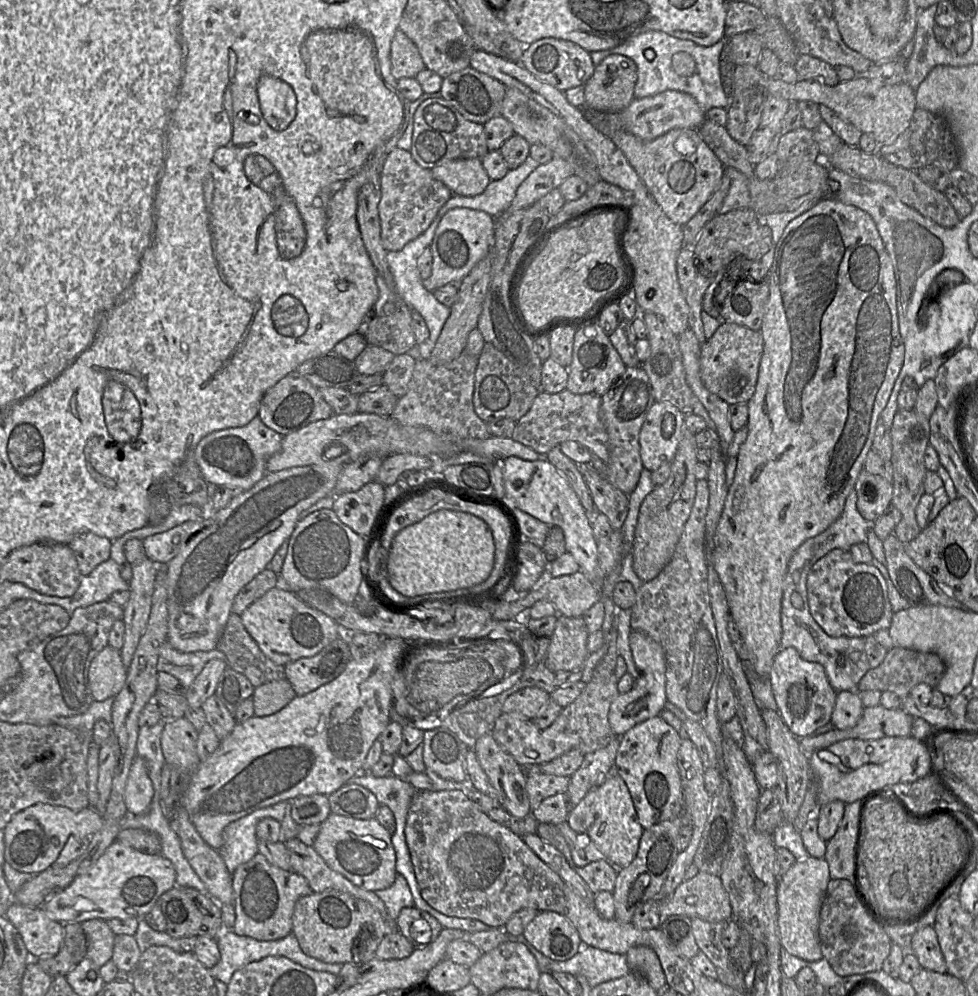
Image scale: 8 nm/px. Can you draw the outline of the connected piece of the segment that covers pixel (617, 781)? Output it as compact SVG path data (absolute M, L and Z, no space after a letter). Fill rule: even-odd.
M620 775L608 777L601 785L590 790L576 806L571 807L567 823L575 832L588 835L595 846L604 854L606 860L617 869L628 866L634 860L644 830L638 822L628 787Z

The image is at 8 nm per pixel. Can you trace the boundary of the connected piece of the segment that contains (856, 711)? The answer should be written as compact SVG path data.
M837 692L830 723L839 730L853 728L862 717L864 708L859 692Z

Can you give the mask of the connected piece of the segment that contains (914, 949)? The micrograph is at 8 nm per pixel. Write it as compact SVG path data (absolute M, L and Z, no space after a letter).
M933 926L918 929L911 939L910 950L906 952L912 952L917 957L921 968L947 973L946 963Z

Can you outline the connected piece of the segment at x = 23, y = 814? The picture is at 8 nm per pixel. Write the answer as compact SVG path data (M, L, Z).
M36 803L14 814L3 829L4 859L14 869L36 875L54 864L70 836L91 837L103 824L102 814L91 807L75 811Z

